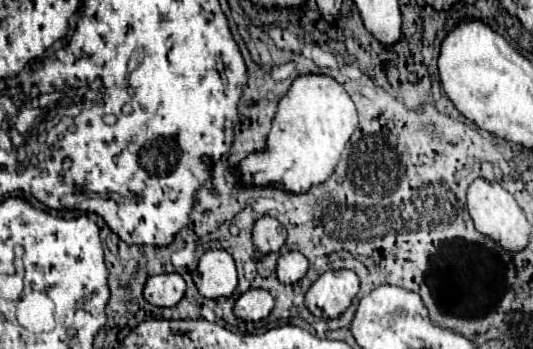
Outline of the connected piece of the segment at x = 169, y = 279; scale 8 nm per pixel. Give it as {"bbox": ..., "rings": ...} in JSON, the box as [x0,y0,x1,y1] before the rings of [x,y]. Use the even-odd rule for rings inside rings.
{"bbox":[143,273,185,307],"rings":[[[161,273],[151,275],[143,287],[143,297],[151,305],[173,307],[185,295],[185,281],[179,273]]]}

